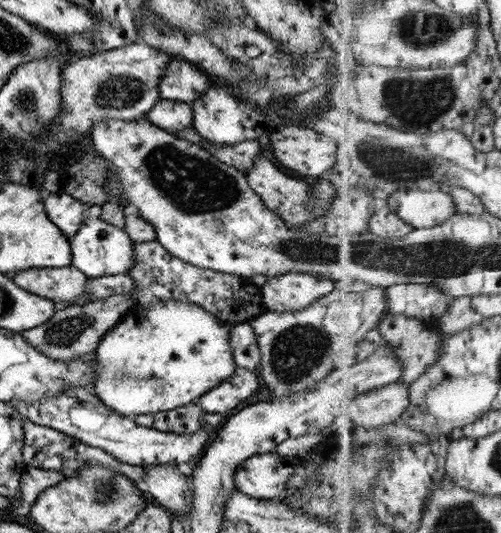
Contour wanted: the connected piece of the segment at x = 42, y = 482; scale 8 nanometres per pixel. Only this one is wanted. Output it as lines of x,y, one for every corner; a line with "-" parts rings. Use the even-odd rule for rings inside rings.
23,468
21,473
20,491
22,496
22,505
19,507
20,516
26,516
32,509
32,503
36,501
39,493
42,493
48,487
56,486
64,480
64,475
58,471
50,471
39,468

